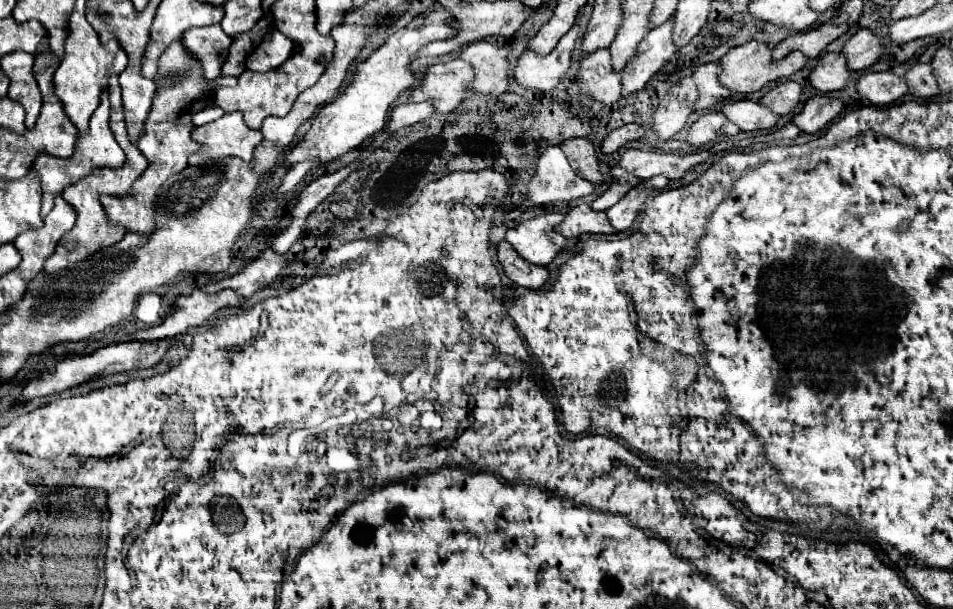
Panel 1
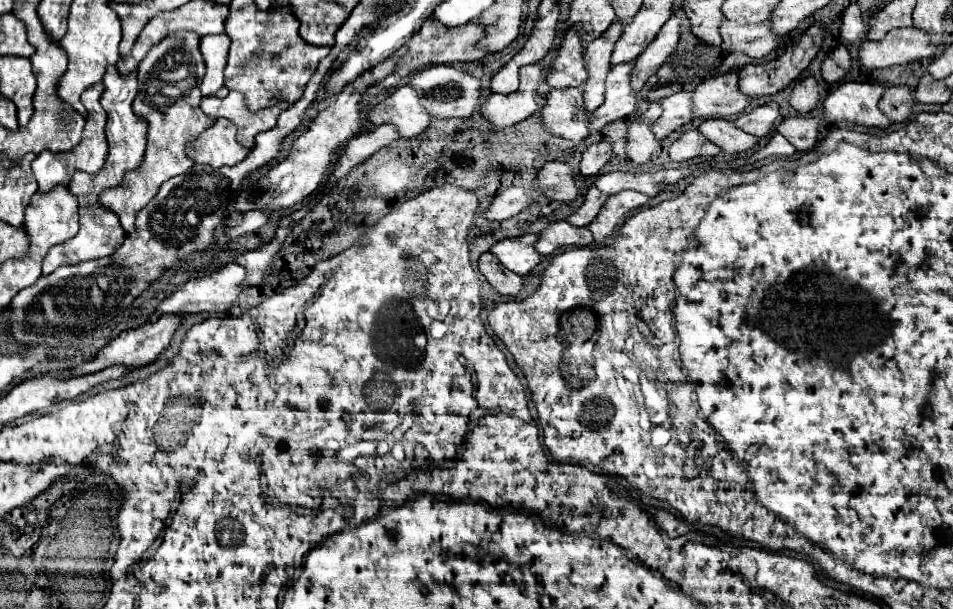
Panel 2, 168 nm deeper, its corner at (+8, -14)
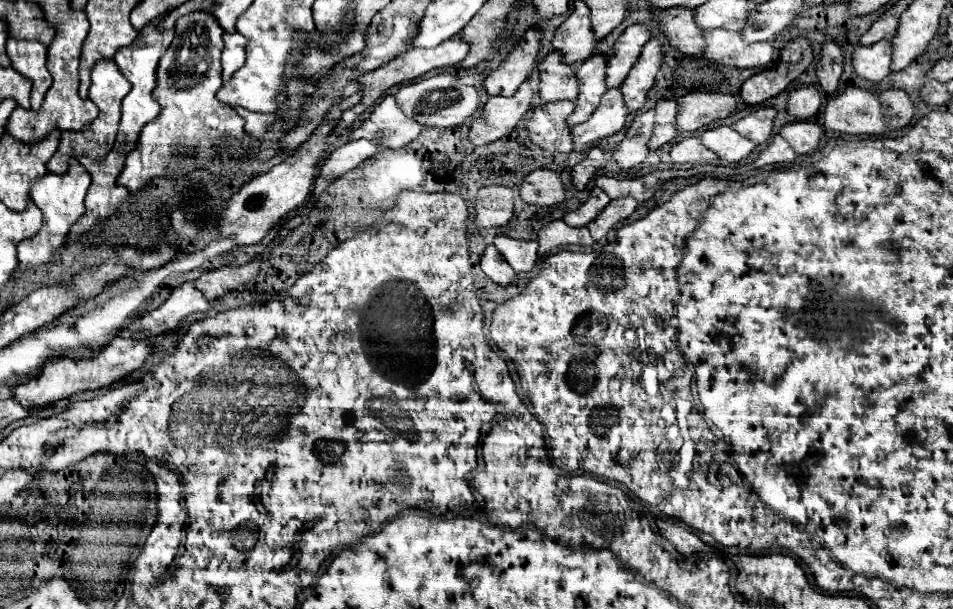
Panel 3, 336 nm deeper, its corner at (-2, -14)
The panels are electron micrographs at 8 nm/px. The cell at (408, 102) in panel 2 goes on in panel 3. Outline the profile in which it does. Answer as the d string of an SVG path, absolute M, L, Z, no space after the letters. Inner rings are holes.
M386 95L376 105L372 115L352 129L350 141L368 139L384 145L386 149L400 149L416 139L422 129L424 127L420 127L414 119L408 119L400 107L396 107L396 99L392 95Z

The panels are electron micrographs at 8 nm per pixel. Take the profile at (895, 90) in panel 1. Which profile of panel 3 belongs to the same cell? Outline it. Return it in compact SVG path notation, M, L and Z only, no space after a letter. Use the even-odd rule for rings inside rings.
M846 87L844 93L828 99L824 109L824 127L850 135L882 135L886 131L878 95L858 87Z

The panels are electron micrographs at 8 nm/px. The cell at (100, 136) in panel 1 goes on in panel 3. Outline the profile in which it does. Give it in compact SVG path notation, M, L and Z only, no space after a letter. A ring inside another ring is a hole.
M100 59L92 67L92 85L90 85L90 99L94 103L98 103L100 115L88 127L84 127L80 131L64 131L62 133L60 145L58 145L56 153L52 155L52 159L46 165L48 171L64 173L66 167L68 167L68 159L72 159L72 157L80 157L80 155L104 157L116 141L116 131L118 131L118 123L120 123L120 103L130 93L130 89L132 89L132 83L120 73L114 59Z

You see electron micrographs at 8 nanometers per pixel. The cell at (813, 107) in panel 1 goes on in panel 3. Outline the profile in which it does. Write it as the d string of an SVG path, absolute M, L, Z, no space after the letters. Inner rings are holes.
M794 121L794 123L786 123L780 135L790 143L790 147L798 155L806 155L806 153L816 151L820 143L822 127L814 121Z

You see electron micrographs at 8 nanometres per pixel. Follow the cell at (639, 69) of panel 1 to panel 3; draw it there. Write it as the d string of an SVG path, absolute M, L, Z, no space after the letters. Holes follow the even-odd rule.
M608 89L602 95L600 105L590 115L590 119L586 123L570 127L574 151L578 151L578 147L582 149L584 145L596 143L600 139L606 139L618 133L626 123L626 115L628 115L628 109L624 107L624 97L620 89Z

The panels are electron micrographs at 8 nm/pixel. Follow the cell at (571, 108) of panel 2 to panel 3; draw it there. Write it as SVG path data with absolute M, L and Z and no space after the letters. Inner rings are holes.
M572 101L546 103L532 111L526 119L528 139L548 153L570 153L572 139L566 117L574 111Z

